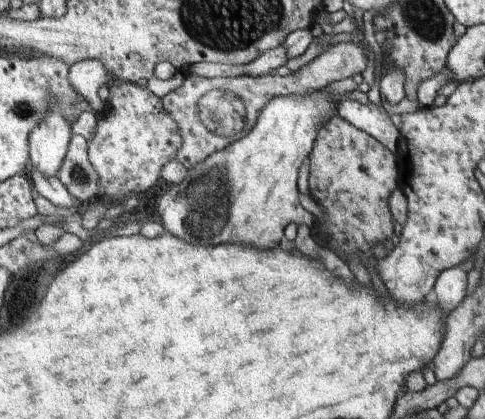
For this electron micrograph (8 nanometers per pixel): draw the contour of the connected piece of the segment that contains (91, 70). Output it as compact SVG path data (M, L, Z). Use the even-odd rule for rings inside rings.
M85 59L70 67L70 82L78 90L79 97L85 99L95 111L101 107L98 91L112 83L111 77L100 60Z

